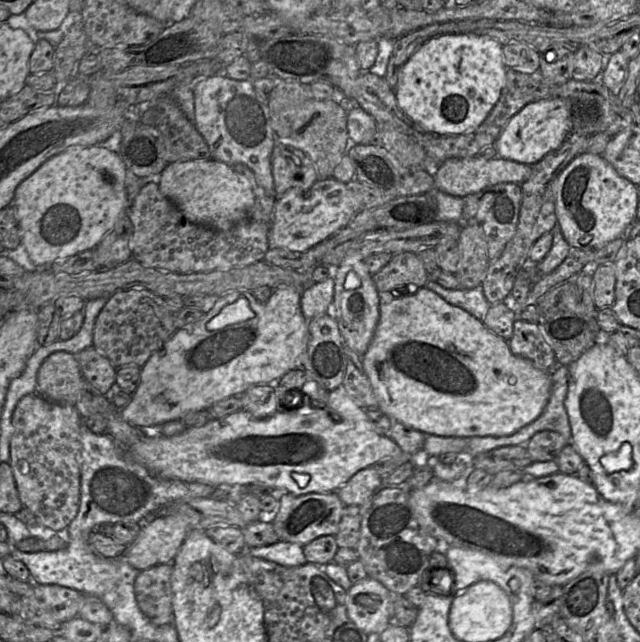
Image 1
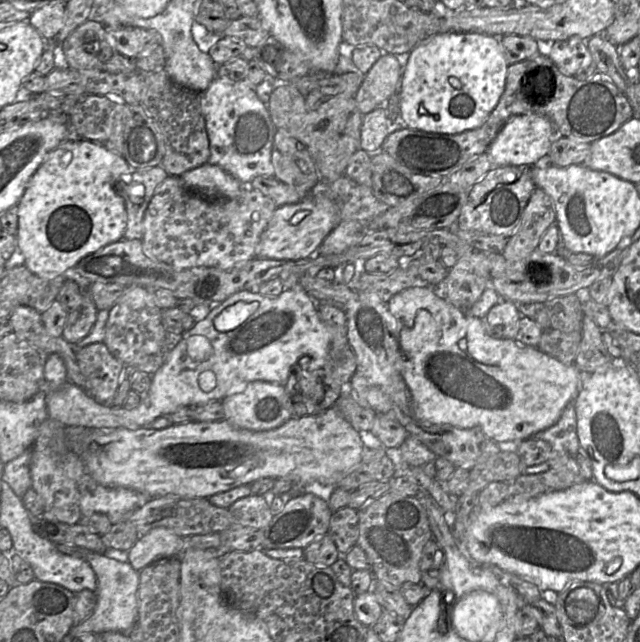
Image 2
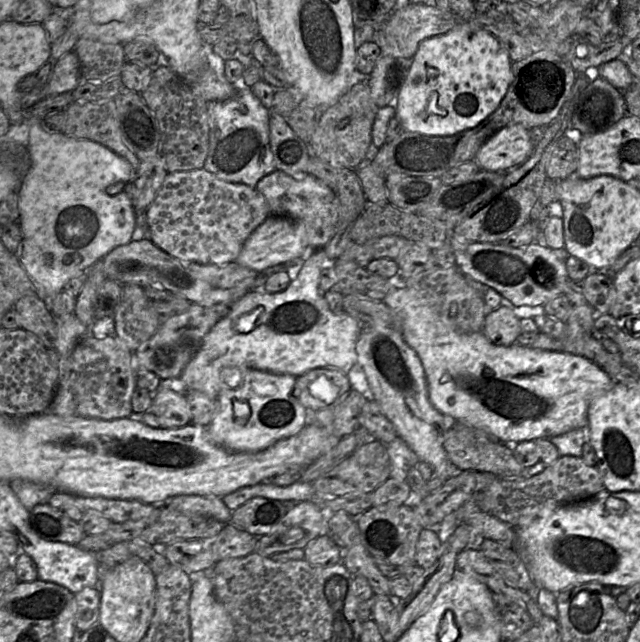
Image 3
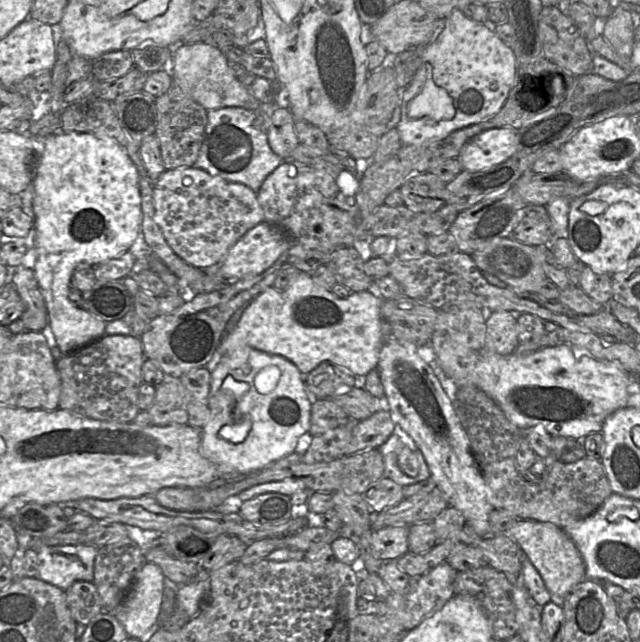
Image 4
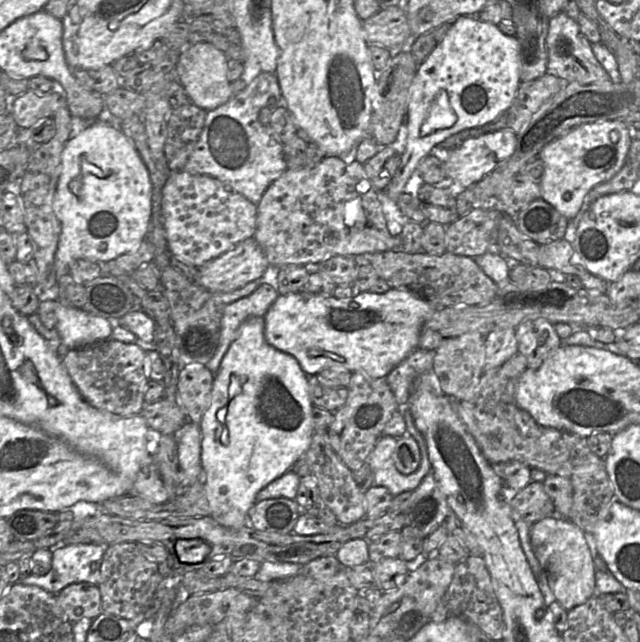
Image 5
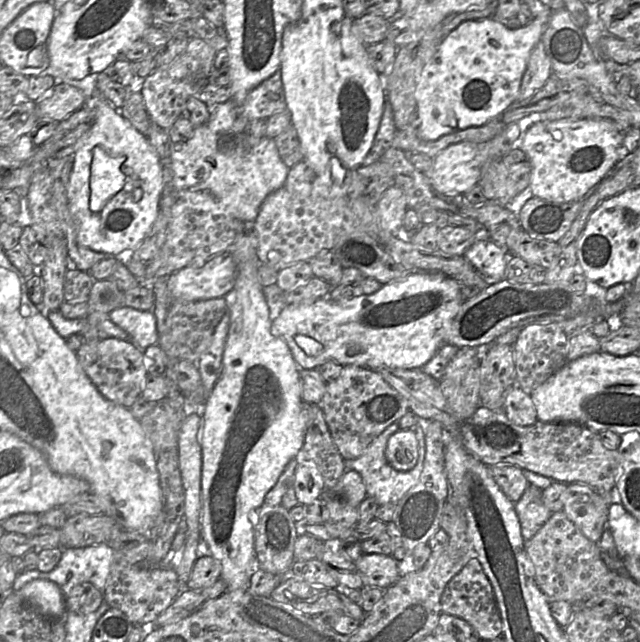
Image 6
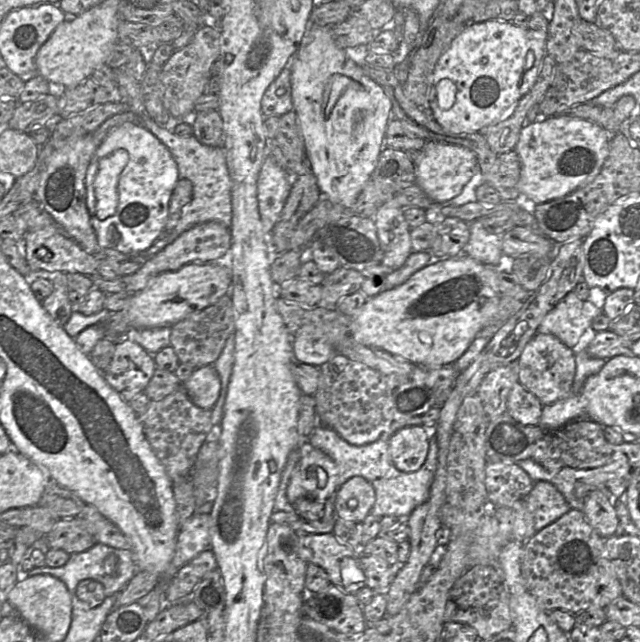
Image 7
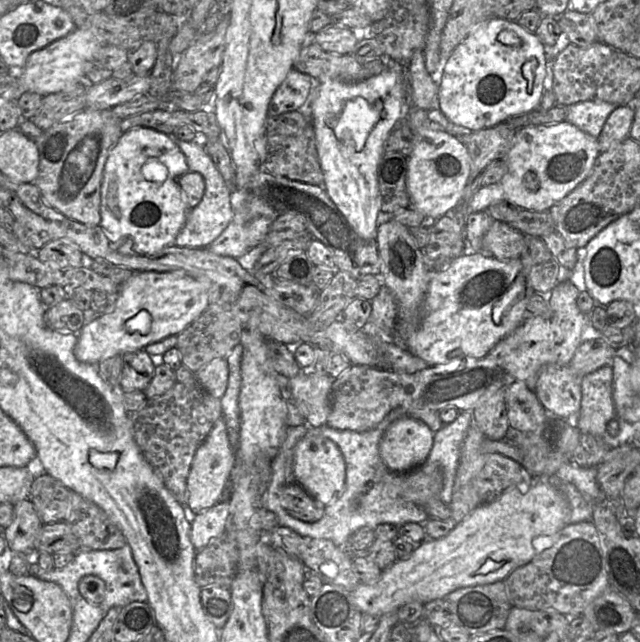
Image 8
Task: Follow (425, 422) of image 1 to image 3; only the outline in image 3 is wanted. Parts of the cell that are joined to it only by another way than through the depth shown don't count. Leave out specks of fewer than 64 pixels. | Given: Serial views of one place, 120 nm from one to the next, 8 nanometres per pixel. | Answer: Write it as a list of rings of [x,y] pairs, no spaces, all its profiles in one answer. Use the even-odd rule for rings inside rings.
[[[396,282],[383,300],[401,319],[401,334],[418,354],[426,376],[432,405],[461,424],[483,430],[504,444],[537,440],[564,434],[587,426],[590,401],[613,385],[612,379],[589,359],[562,351],[549,351],[517,343],[500,346],[490,342],[483,332],[463,333],[449,327],[441,316],[441,305],[417,290]]]

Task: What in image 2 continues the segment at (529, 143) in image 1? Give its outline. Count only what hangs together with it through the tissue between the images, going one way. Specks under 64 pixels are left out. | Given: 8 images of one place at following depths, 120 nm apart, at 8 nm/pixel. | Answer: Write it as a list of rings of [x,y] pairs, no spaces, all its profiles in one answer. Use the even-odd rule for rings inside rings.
[[[538,114],[511,117],[499,130],[487,149],[493,166],[533,166],[539,159],[547,159],[555,131],[550,121]]]

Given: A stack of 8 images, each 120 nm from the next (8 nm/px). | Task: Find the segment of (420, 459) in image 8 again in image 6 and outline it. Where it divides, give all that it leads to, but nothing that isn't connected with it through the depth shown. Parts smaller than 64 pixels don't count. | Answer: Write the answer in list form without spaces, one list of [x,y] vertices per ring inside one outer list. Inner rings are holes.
[[[399,429],[390,436],[386,445],[386,458],[398,471],[414,468],[419,457],[419,444],[413,429]]]

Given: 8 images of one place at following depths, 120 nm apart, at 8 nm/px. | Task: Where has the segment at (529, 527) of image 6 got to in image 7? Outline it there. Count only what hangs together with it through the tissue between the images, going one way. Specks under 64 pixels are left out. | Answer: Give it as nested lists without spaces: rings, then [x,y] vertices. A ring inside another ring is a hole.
[[[546,481],[534,482],[532,490],[525,498],[525,505],[533,515],[536,532],[571,509],[561,492]]]

